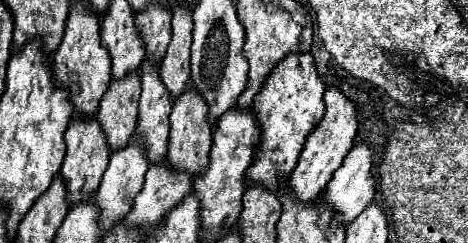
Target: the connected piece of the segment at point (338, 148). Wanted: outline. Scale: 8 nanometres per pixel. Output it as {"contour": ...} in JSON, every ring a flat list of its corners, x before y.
{"contour":[[338,88,326,90,324,104,326,104,324,118,318,124,318,128,310,132,310,136,304,144,304,150,298,158,298,166,290,174,290,182,288,182,288,192,292,196,296,196,302,204,312,204,324,192,332,174,340,168,344,156,354,146,354,138,356,138,356,130,358,130,356,106,342,92,338,92]]}

